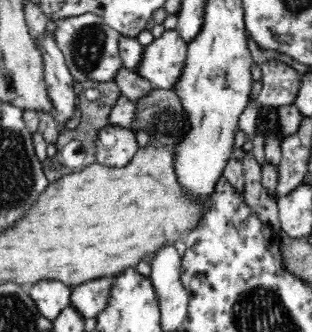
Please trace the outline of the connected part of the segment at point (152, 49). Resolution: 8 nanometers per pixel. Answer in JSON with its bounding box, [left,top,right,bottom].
[134,31,187,89]

